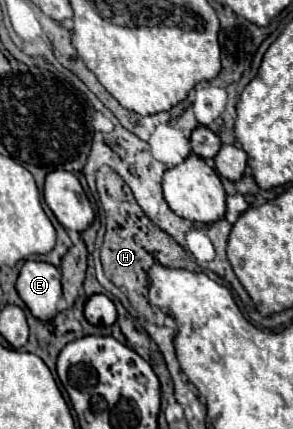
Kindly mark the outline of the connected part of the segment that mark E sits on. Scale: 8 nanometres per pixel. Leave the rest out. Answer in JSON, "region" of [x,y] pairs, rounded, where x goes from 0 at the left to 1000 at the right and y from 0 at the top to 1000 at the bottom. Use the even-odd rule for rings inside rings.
{"region":[[[89,606],[55,676],[109,737],[137,751],[171,751],[198,732],[198,699],[212,690],[205,634],[191,620],[123,606]]]}

